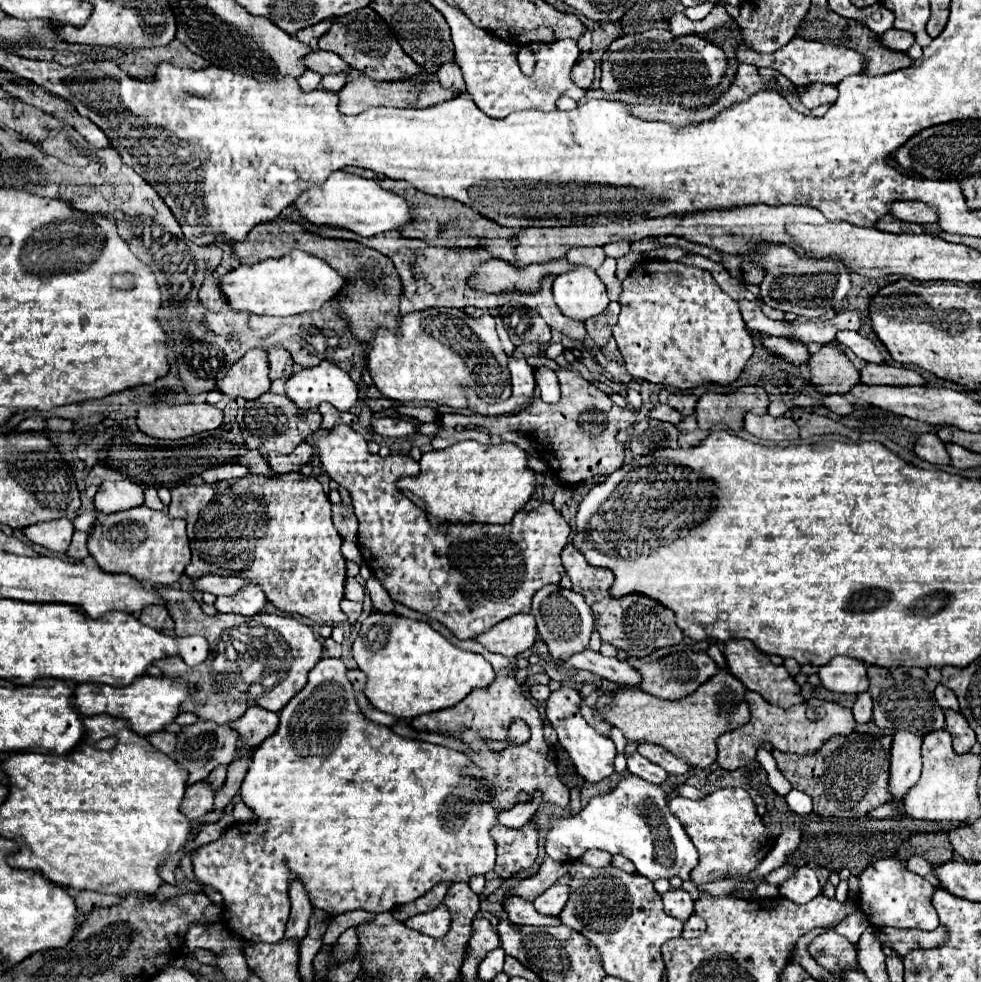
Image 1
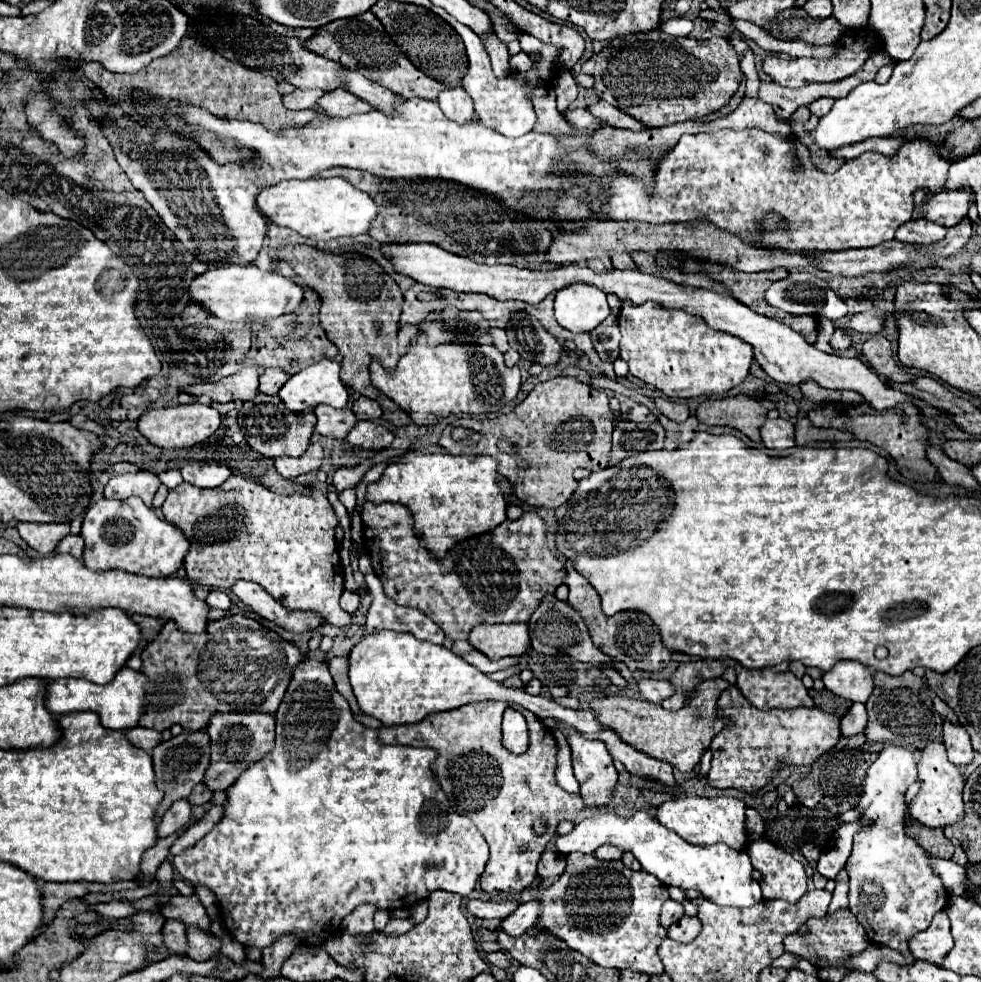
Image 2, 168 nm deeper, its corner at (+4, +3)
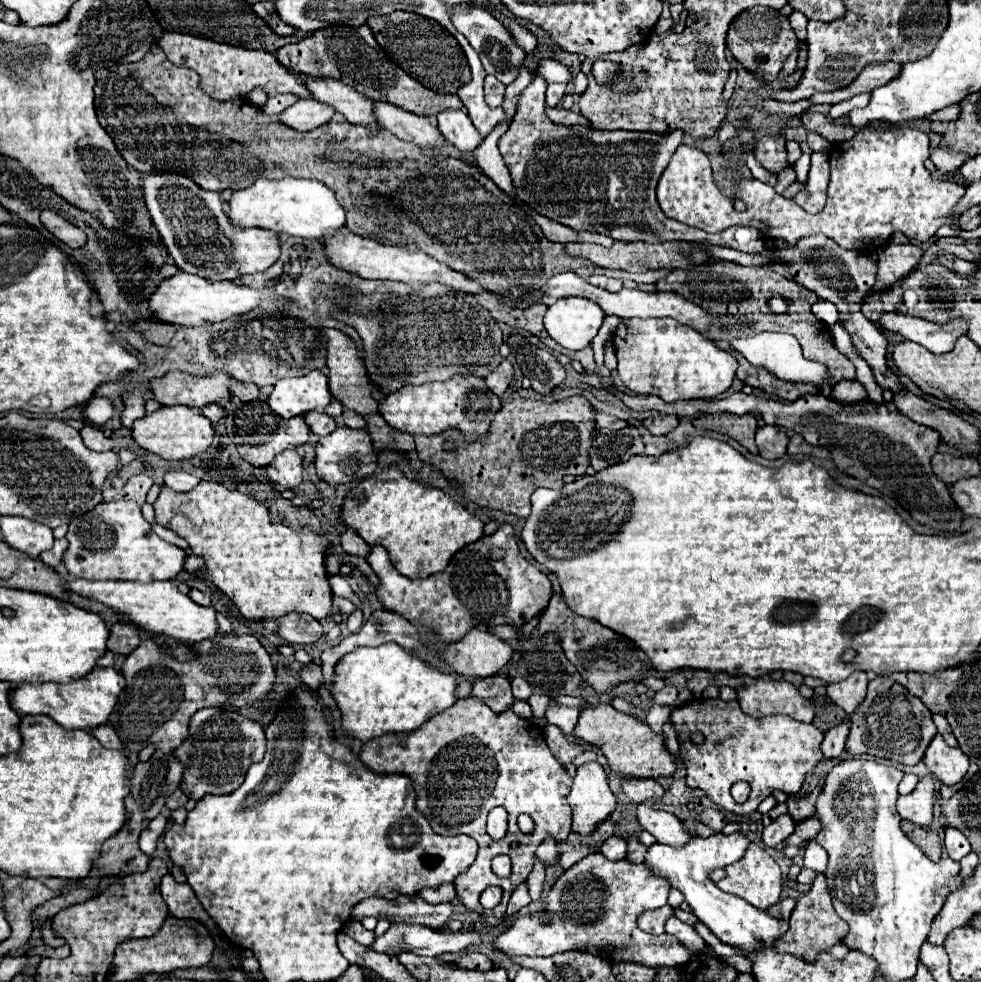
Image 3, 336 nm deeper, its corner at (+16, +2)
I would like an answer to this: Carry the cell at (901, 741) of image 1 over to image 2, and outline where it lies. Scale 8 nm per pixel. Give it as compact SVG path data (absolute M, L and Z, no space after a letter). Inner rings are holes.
M886 746L878 754L876 762L866 770L866 778L862 782L862 794L856 804L856 810L860 810L860 820L864 822L864 826L862 826L862 830L858 830L854 834L854 848L844 866L844 870L850 876L850 892L848 892L850 906L848 908L858 918L858 922L864 924L868 940L874 944L884 944L892 950L898 950L908 960L908 964L916 962L914 956L910 954L908 940L914 934L928 928L934 914L940 912L948 902L948 892L946 892L942 880L930 868L928 852L904 832L906 816L908 816L908 806L906 806L904 794L906 794L908 786L916 780L918 780L918 770L916 770L914 752L910 752L908 748L900 748L900 746Z

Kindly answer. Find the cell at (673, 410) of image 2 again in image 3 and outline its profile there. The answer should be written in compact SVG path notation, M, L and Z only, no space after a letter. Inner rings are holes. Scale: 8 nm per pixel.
M654 415L644 419L644 427L652 433L652 435L666 435L668 431L672 431L678 425L678 417L676 415Z

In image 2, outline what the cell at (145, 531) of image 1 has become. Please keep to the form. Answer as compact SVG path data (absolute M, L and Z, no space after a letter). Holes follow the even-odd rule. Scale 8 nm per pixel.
M140 498L128 500L98 500L84 516L82 532L84 538L84 566L94 572L124 570L130 574L142 574L150 578L172 576L184 562L188 552L188 538L174 524L162 522L152 508Z

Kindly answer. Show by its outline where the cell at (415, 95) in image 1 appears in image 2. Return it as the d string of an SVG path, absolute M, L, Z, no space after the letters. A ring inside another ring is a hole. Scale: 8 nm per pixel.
M334 90L334 92L326 92L320 100L318 100L318 108L328 114L328 116L336 116L336 118L346 118L352 114L360 114L360 112L370 112L372 106L364 100L360 100L358 96L346 92L346 90Z

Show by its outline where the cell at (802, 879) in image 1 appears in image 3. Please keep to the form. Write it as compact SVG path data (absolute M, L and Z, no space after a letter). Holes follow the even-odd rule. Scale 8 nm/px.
M750 843L744 857L736 863L732 863L728 869L726 869L728 877L722 879L718 883L720 889L728 891L728 893L734 893L734 895L740 895L742 899L746 899L750 905L758 907L758 909L768 909L770 905L778 903L780 901L780 893L782 893L782 871L780 871L780 865L776 863L776 859L766 851L762 849L758 843Z

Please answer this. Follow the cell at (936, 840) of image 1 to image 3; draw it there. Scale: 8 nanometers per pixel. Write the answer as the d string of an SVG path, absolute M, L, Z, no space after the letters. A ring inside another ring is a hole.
M902 821L902 831L906 833L906 837L916 843L922 853L930 859L930 861L940 861L940 853L942 853L942 843L936 835L936 831L930 829L922 829L918 825L912 825L908 821Z

